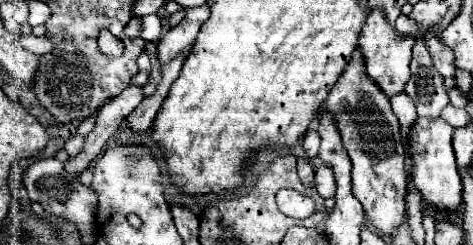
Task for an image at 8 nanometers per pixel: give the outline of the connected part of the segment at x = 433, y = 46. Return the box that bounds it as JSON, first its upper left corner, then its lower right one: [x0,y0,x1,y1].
[425,32,455,88]

